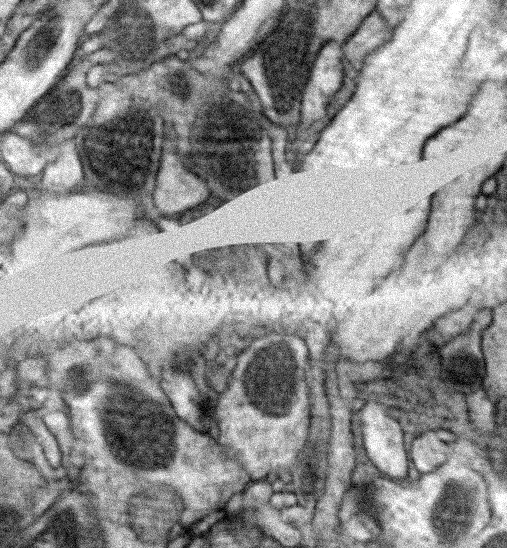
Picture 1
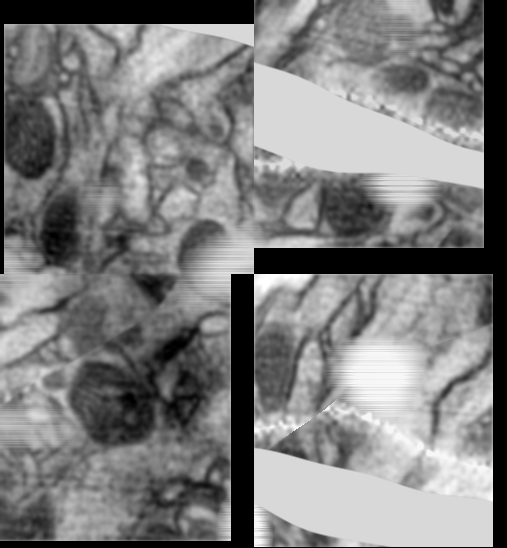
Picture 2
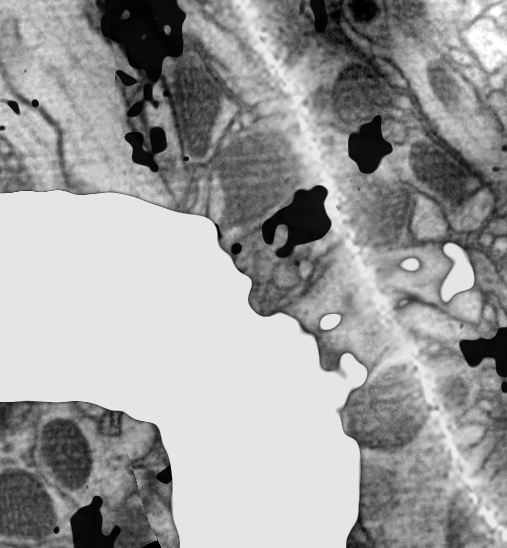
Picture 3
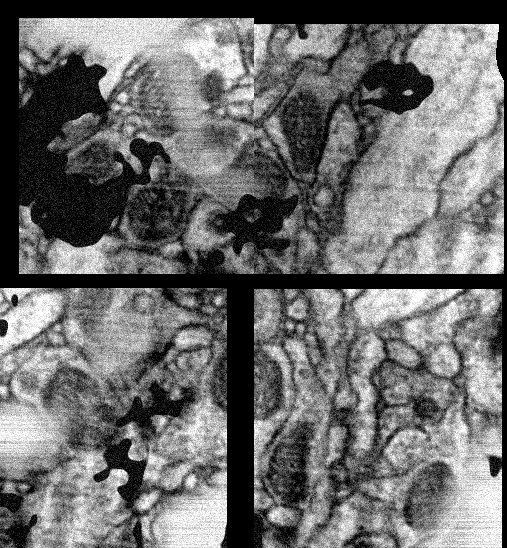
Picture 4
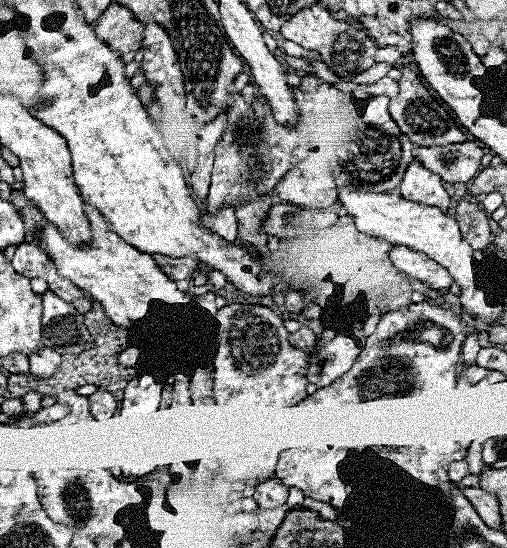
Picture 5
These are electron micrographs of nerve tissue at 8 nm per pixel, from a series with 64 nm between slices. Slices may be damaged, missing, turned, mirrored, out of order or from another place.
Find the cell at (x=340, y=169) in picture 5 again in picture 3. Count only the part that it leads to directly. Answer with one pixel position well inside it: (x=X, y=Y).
(x=371, y=208)

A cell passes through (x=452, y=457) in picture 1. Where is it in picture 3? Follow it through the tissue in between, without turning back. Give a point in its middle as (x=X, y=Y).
(x=89, y=468)

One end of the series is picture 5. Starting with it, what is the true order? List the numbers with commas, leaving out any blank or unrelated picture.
5, 1, 3, 2, 4

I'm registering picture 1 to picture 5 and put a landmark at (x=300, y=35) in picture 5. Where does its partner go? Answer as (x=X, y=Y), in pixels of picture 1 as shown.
(x=182, y=16)

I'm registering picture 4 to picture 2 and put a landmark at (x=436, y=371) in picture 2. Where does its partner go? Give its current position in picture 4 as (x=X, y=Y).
(x=439, y=146)

